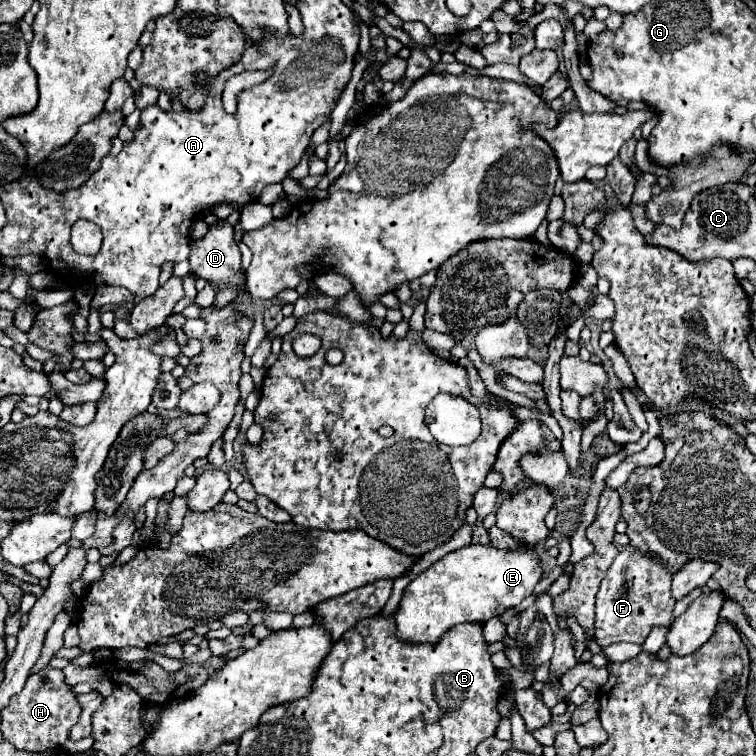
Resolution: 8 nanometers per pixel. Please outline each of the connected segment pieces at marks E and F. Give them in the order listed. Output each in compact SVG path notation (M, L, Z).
M469 544L455 552L449 552L439 562L429 566L425 572L415 576L411 584L403 590L403 598L393 614L395 618L395 636L401 642L411 644L435 644L439 638L461 622L487 622L493 616L503 614L509 608L519 606L535 590L535 584L541 580L541 564L533 550L497 550L495 546L477 546Z
M623 550L613 560L597 592L595 638L605 648L615 642L643 644L655 626L671 626L675 598L671 596L673 572L637 550Z

